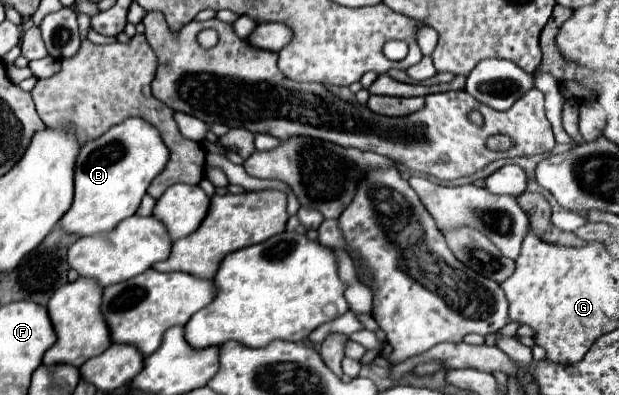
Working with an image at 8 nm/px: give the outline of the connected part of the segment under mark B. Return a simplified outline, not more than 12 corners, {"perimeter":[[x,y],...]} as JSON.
{"perimeter":[[126,118],[86,142],[60,226],[110,232],[136,214],[170,150]]}

